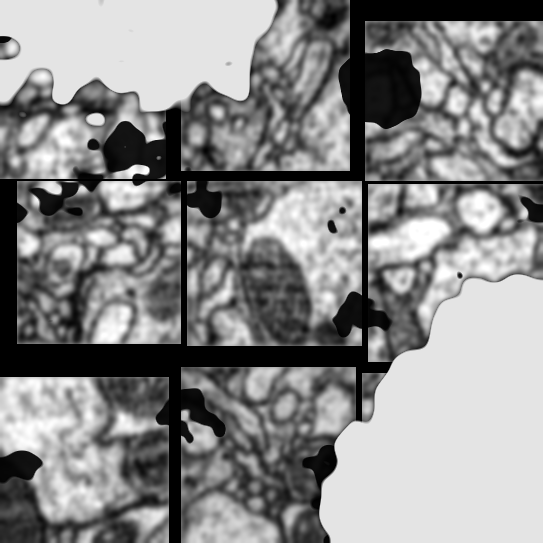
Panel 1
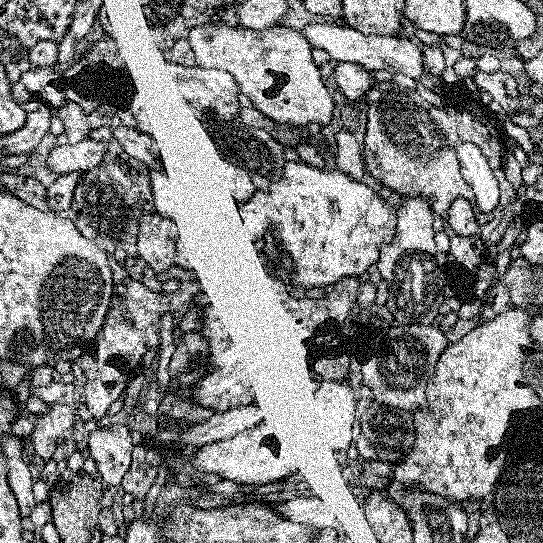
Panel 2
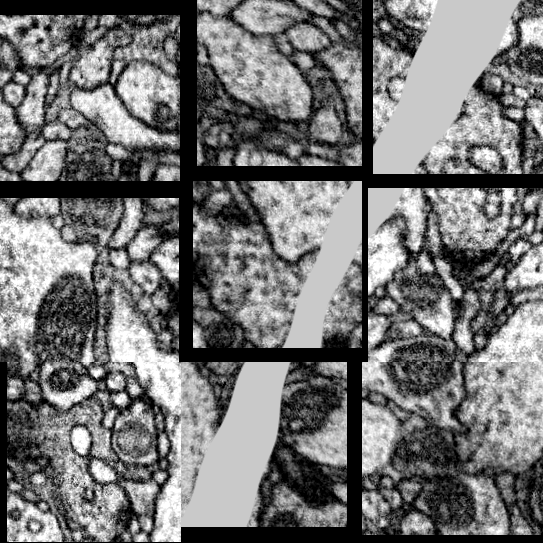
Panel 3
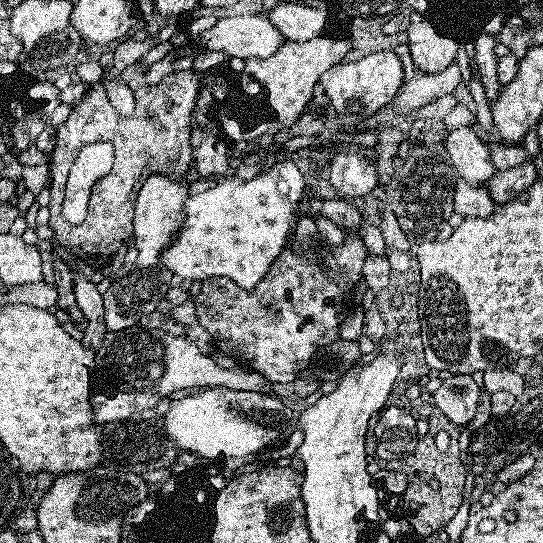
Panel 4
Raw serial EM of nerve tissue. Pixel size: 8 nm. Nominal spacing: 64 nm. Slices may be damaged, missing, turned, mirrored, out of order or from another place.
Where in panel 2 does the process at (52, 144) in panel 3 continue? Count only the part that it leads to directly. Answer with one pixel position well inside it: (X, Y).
(72, 158)

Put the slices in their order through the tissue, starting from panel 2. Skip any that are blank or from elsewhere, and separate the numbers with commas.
2, 1, 4, 3

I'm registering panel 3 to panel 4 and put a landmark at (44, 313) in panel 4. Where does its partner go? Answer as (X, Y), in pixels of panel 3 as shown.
(518, 317)

